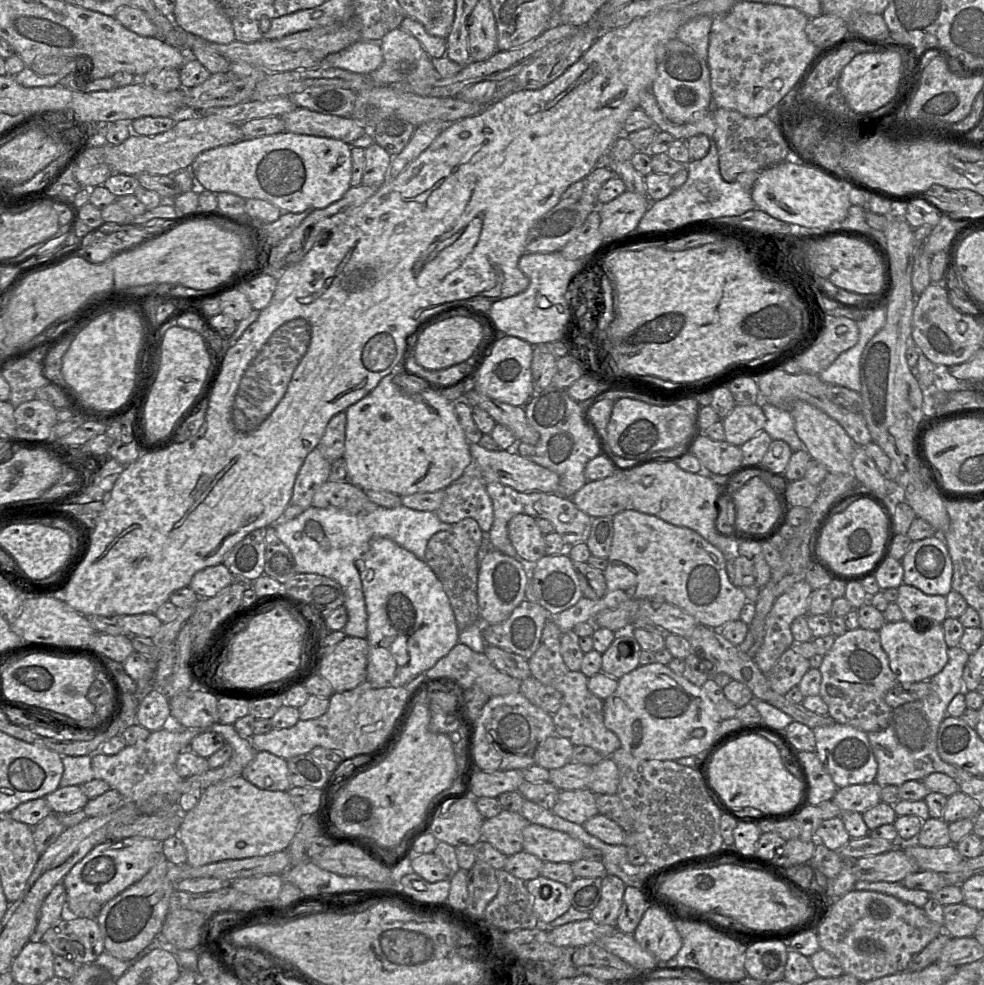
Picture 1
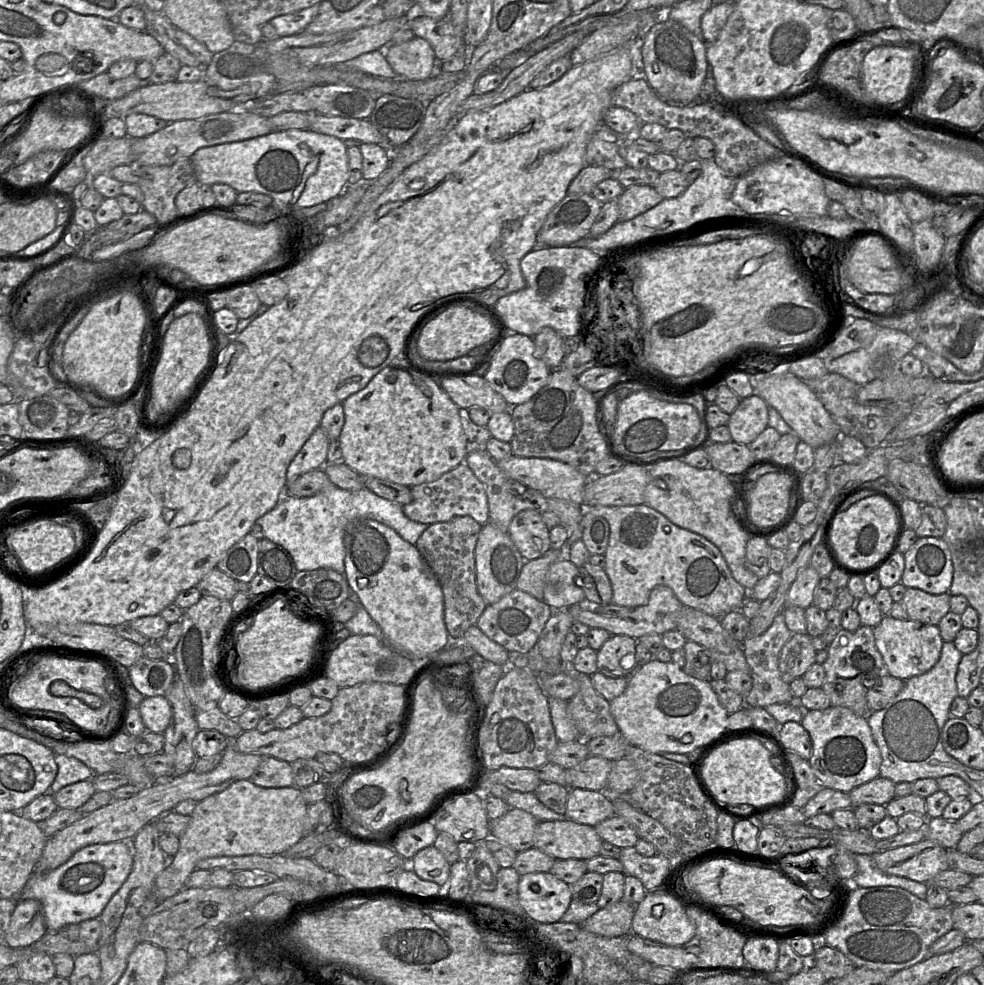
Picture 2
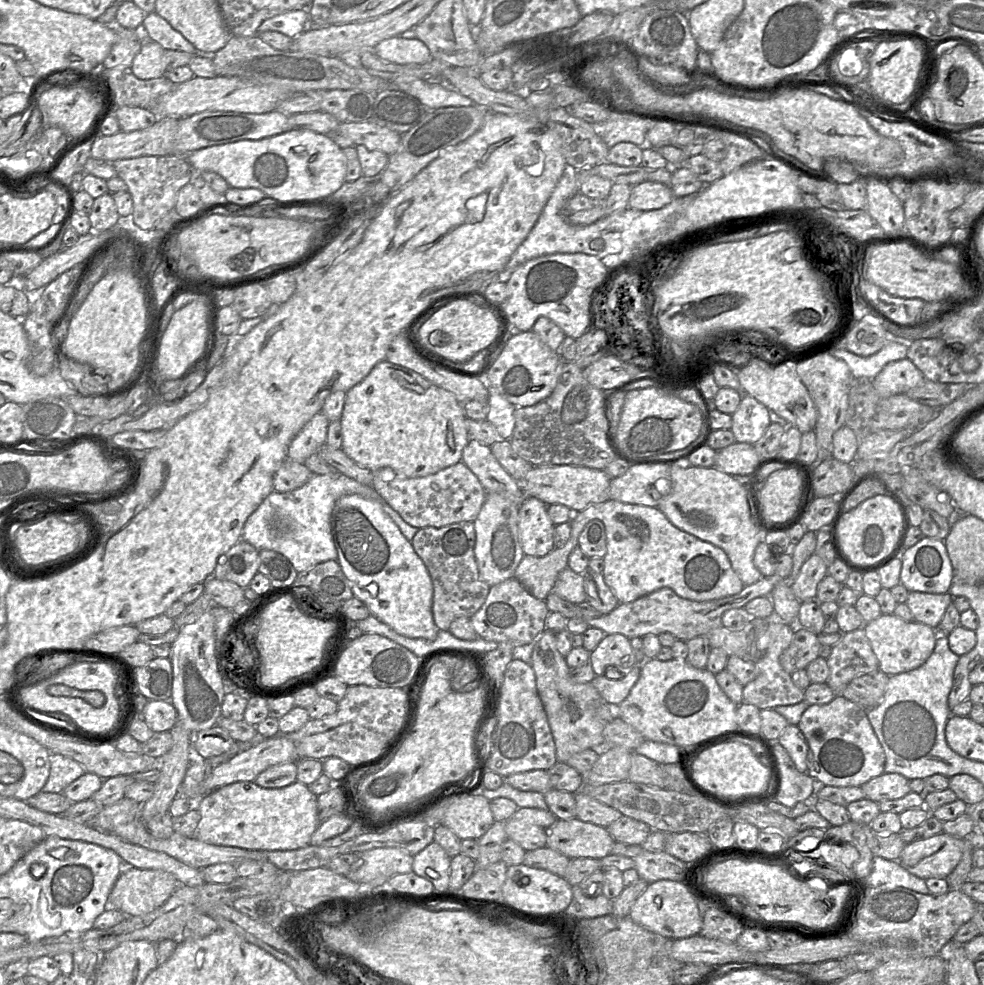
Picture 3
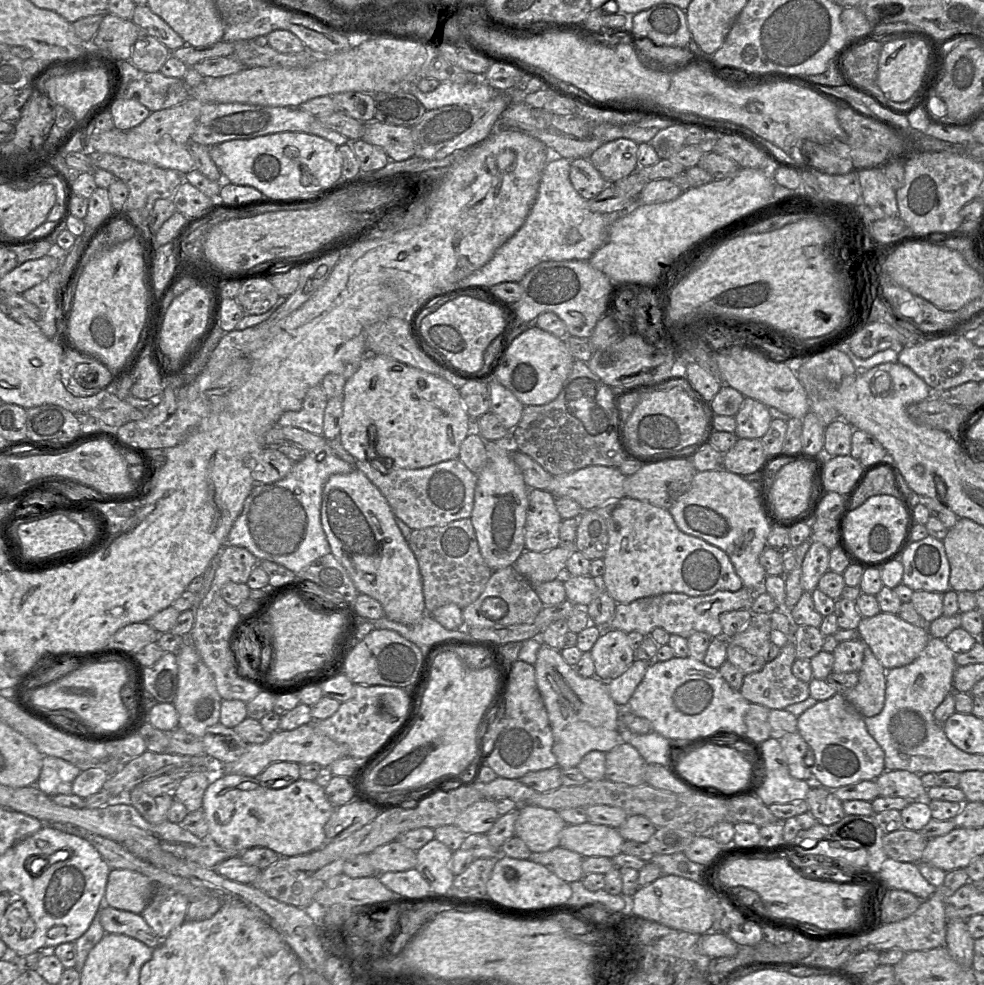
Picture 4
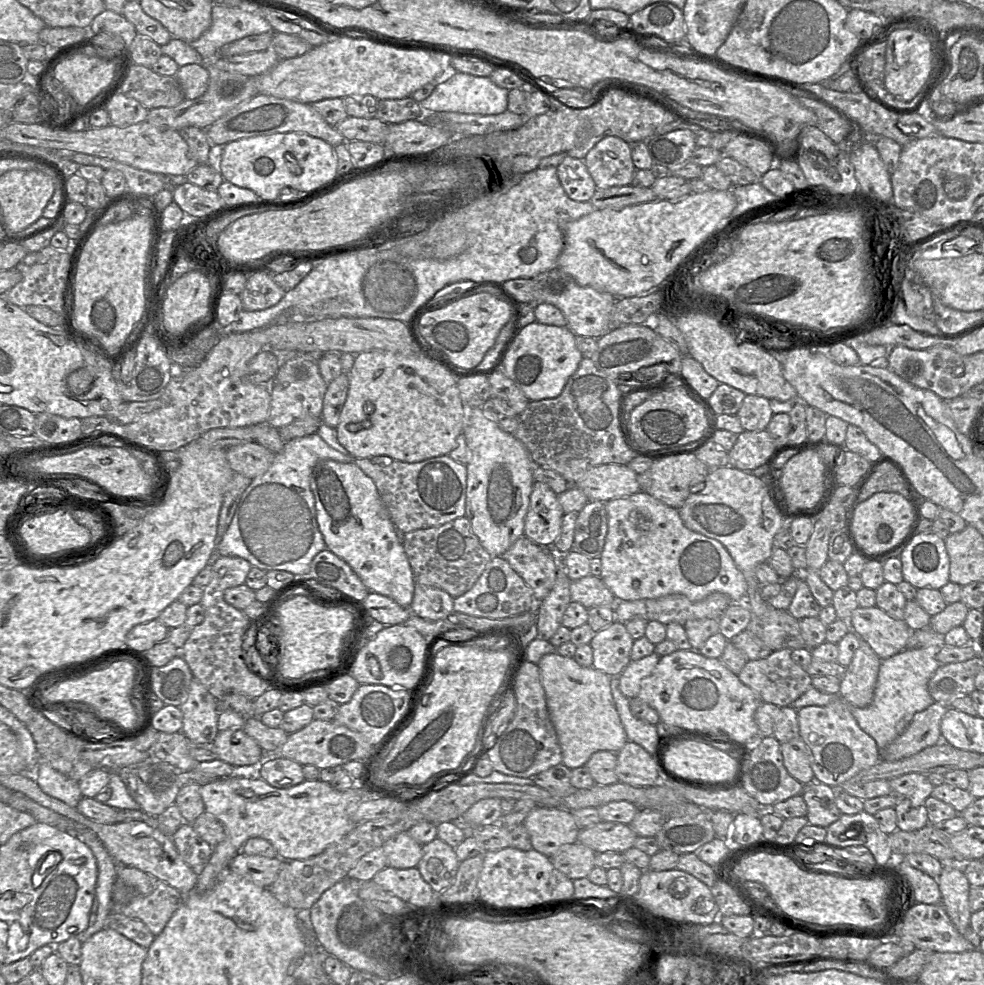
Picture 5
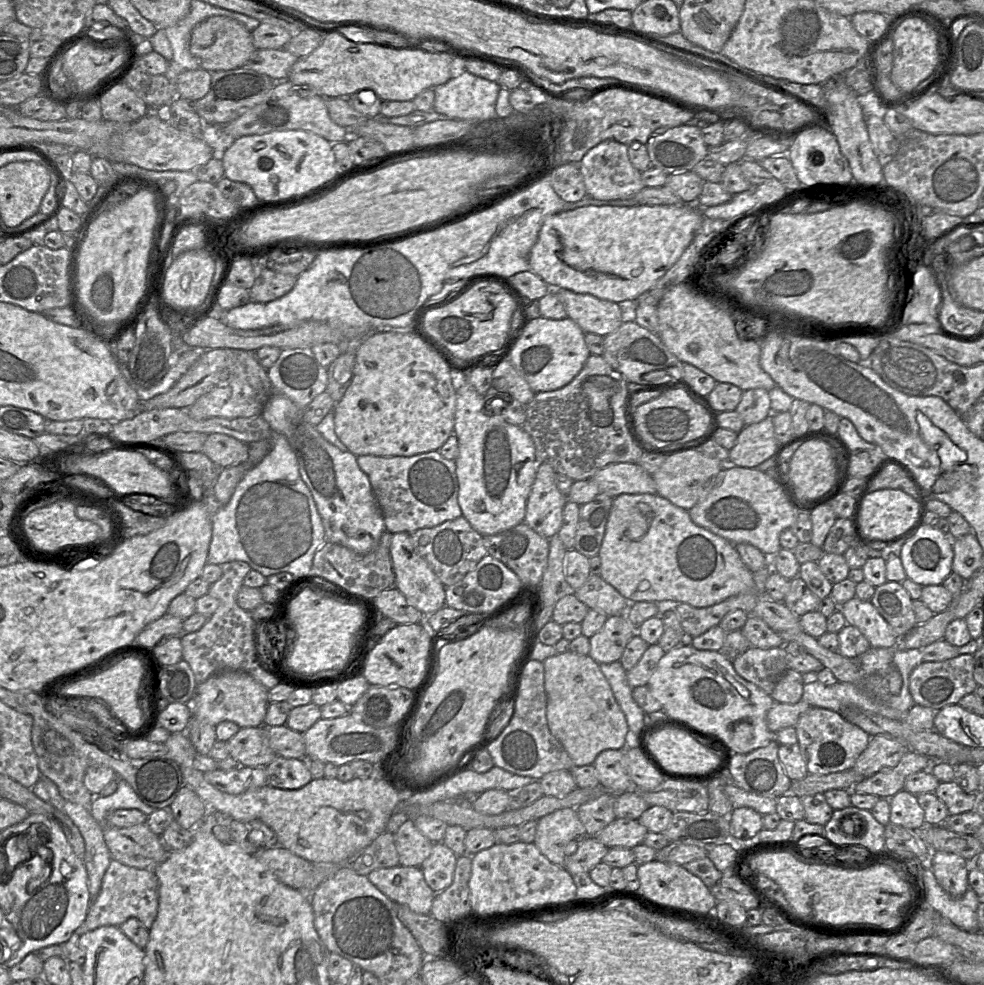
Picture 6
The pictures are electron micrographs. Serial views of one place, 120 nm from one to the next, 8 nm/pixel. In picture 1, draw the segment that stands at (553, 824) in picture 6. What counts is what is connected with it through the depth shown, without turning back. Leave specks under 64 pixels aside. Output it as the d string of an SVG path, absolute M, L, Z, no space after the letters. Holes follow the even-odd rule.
M502 810L498 815L484 819L481 840L511 856L523 851L523 830L527 824L528 821L518 812Z

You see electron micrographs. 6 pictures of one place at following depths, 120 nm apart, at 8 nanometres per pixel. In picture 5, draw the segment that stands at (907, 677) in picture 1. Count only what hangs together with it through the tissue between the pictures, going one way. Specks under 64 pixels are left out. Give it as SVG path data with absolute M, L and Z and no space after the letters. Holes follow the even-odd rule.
M877 606L857 607L848 623L881 660L903 651L914 631L904 620L892 618Z

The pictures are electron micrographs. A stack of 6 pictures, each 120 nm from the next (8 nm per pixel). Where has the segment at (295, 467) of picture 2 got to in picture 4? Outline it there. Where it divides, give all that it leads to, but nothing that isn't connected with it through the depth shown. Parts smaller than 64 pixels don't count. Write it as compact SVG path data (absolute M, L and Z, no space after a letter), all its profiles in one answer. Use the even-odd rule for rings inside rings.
M321 386L311 387L299 411L287 411L281 415L277 425L295 427L315 435L323 435L324 411L328 398Z

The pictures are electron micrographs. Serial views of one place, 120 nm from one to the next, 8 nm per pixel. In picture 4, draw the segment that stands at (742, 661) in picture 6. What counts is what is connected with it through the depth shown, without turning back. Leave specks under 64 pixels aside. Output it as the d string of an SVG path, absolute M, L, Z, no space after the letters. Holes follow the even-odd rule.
M787 640L787 644L781 648L776 658L765 663L760 671L744 676L740 693L749 703L760 704L770 710L785 709L789 705L806 700L810 697L809 683L803 682L793 675L792 664L795 660L795 641Z

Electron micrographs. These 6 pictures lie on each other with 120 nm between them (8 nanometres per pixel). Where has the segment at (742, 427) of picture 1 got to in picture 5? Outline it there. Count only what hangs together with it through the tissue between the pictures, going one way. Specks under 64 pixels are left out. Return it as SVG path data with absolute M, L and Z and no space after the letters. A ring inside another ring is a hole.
M746 395L736 415L744 430L762 431L767 428L773 412L769 399L757 395Z

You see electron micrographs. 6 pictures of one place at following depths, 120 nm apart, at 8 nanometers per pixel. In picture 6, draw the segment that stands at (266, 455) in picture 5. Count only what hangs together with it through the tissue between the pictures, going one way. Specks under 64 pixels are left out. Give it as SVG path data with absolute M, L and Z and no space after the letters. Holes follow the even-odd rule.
M211 433L201 450L220 468L238 465L248 458L249 444L226 434Z

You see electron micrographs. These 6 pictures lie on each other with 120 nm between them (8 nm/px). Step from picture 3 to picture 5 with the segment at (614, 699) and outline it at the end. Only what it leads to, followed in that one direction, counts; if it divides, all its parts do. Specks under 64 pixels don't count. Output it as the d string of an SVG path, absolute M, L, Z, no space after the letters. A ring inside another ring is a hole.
M657 653L631 661L618 677L620 691L628 699L638 696L641 681L648 677L660 660Z

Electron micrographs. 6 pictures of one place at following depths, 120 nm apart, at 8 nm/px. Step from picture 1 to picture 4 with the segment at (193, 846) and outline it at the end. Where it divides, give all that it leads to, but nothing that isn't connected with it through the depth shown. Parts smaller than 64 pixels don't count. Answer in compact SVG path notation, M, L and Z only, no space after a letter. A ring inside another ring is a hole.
M219 772L211 776L201 809L208 823L208 837L217 845L240 853L249 848L263 847L281 857L291 857L317 850L327 842L324 826L335 807L327 799L324 788L315 781L298 779L286 787L272 789L262 785L256 777ZM111 869L104 905L141 915L155 889L155 883L141 873L128 869Z

